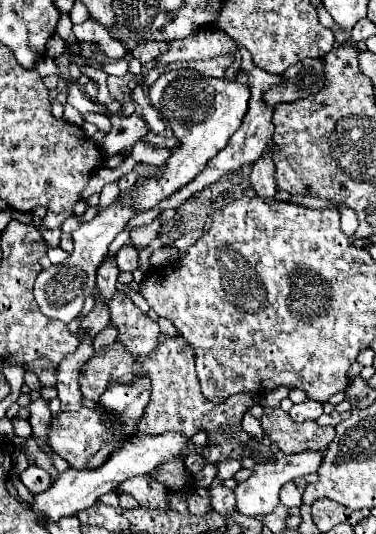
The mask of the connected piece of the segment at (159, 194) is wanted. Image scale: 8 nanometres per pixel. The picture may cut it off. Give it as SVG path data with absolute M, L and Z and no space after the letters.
M180 68L162 74L150 86L148 98L160 112L162 120L170 124L172 132L180 140L180 148L166 160L160 174L146 178L140 176L136 180L136 190L130 194L130 202L140 212L152 210L180 186L192 182L206 168L206 162L228 144L248 110L250 88L244 82L238 82L238 78L208 78L196 70Z

